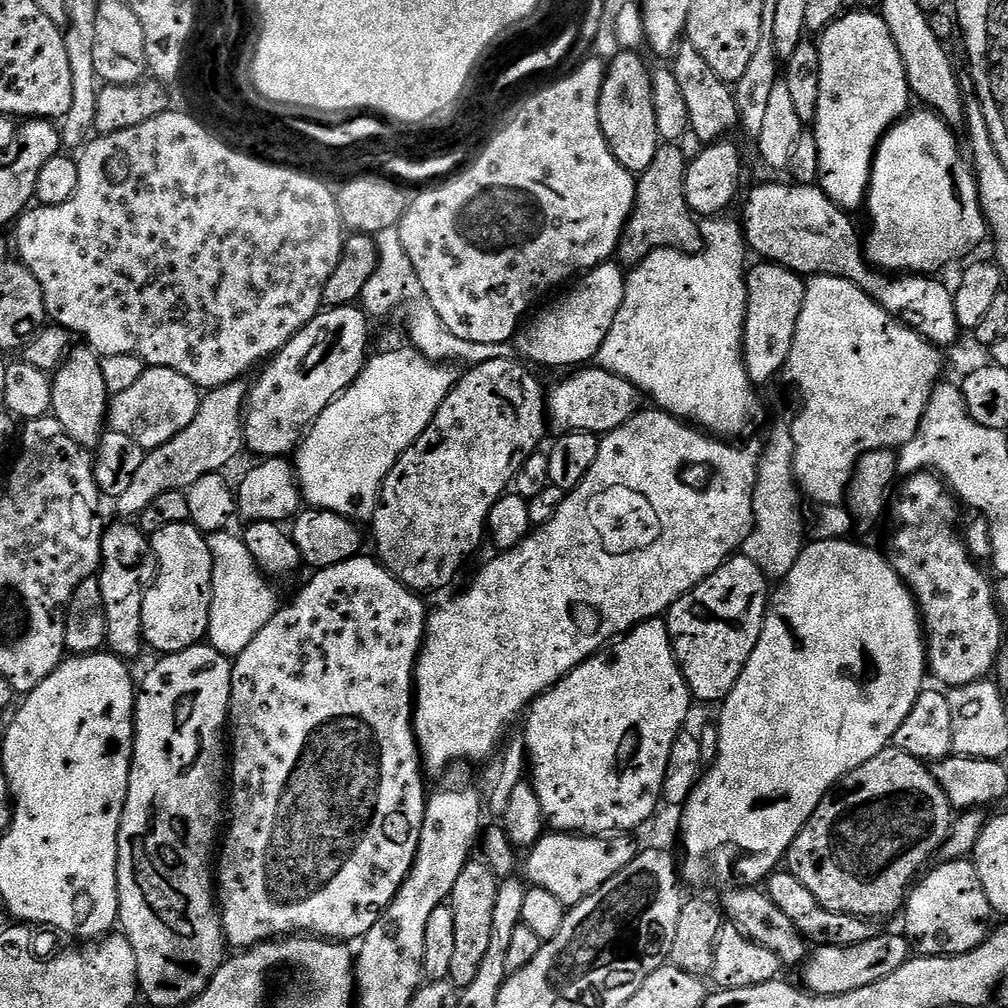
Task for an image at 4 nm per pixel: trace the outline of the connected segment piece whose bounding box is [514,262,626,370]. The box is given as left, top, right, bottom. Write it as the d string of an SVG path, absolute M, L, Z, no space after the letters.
M616 262L600 264L583 273L568 290L549 308L541 307L521 327L514 344L525 361L545 364L548 368L568 368L564 370L595 361L602 342L606 342L606 334L610 334L610 326L614 326L614 318L618 318L618 310L622 310L626 294L625 269Z

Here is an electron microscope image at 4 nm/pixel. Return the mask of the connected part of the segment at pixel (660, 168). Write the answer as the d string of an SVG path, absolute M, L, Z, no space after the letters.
M661 143L654 162L644 172L639 173L636 182L636 205L632 207L632 217L624 228L620 244L616 248L615 259L625 269L631 270L659 248L673 248L679 252L695 254L704 249L704 235L700 233L701 221L694 215L686 202L684 179L689 157L684 156L679 143Z

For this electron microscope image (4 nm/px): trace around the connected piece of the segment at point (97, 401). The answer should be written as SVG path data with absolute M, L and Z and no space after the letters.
M76 346L68 353L63 364L51 377L52 410L51 415L62 422L62 430L74 438L86 450L95 449L100 437L106 431L106 421L110 411L110 394L102 379L101 357L87 346Z

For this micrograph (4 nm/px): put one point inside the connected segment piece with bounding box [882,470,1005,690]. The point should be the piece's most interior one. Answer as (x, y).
(964, 632)

